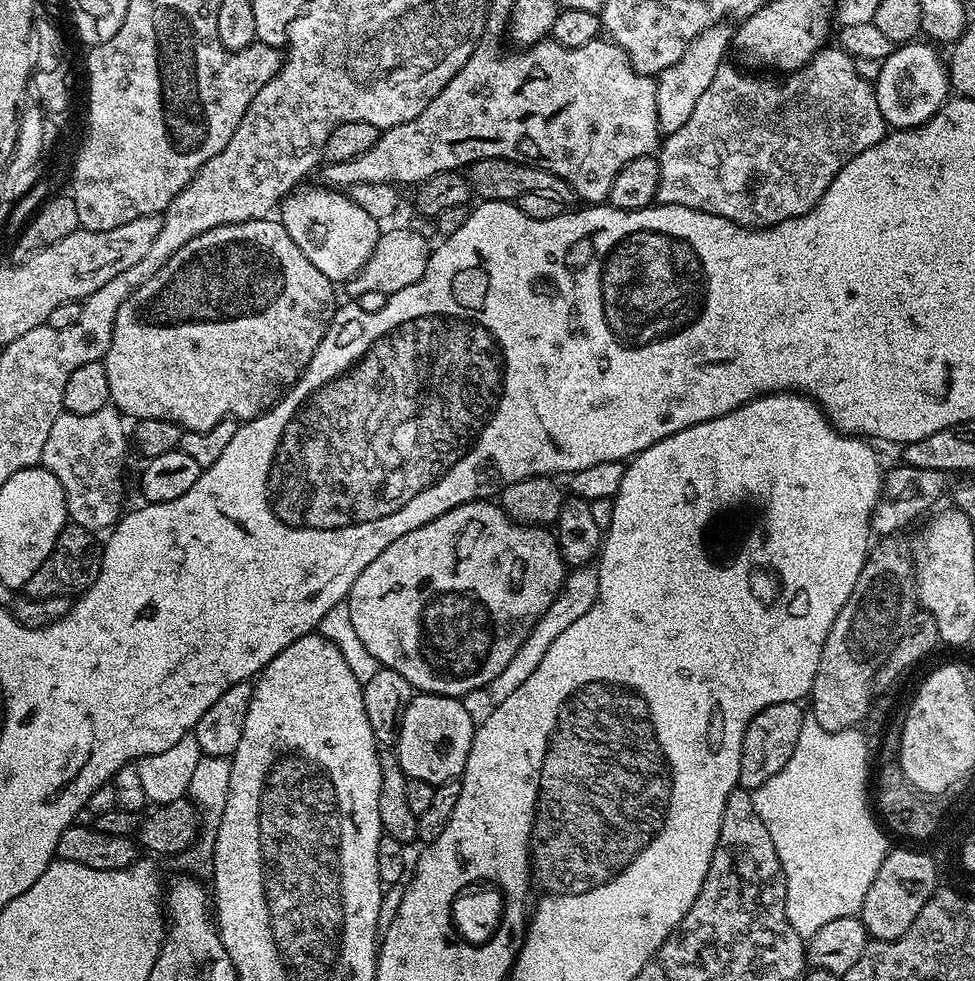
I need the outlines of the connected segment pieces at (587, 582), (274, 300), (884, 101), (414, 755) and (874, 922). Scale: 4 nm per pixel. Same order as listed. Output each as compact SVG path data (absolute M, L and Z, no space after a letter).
M592 566L571 569L565 575L564 587L556 593L554 602L550 602L546 614L542 614L542 618L538 618L538 622L530 630L526 642L522 642L518 654L514 654L514 658L510 658L510 666L506 666L506 670L502 670L502 674L498 674L498 678L492 680L496 683L494 700L499 702L510 698L510 694L514 694L514 690L518 690L518 686L522 686L522 682L526 682L526 678L530 678L530 674L534 674L534 670L538 670L538 662L542 662L542 654L546 654L546 650L550 650L550 642L554 642L554 638L558 638L558 634L562 634L562 630L567 630L573 622L578 622L578 618L582 618L582 614L586 614L586 610L590 610L590 606L594 606L597 598L597 569Z
M265 218L247 220L241 224L223 224L190 238L186 246L174 250L174 254L162 268L145 284L135 288L127 300L120 304L112 323L110 346L102 361L106 379L110 382L111 407L119 410L125 417L132 416L133 421L162 418L189 432L210 430L218 426L218 422L229 418L237 422L247 422L255 416L261 416L284 397L285 392L300 379L310 358L314 358L314 350L318 350L326 330L332 325L332 316L338 307L336 292L332 288L335 288L333 280L326 278L326 274L322 274L322 270L318 270L318 266L314 266L314 262L310 262L310 258L306 258L306 254L302 254L298 246L294 246L294 238L286 234L279 219Z
M909 42L893 47L891 54L882 61L874 82L878 110L882 110L882 118L889 129L916 128L925 124L949 99L950 85L945 61L931 43L920 43Z
M432 692L413 695L402 718L400 736L394 745L396 759L409 780L439 786L463 777L466 758L470 754L472 735L477 727L466 714L462 699L454 696L435 696Z
M893 847L888 857L882 862L874 882L870 882L870 890L866 890L866 898L862 902L858 918L864 923L869 937L876 942L887 942L902 938L906 930L918 918L922 906L926 906L929 898L935 894L938 881L936 881L936 864L924 852L915 852L915 847Z

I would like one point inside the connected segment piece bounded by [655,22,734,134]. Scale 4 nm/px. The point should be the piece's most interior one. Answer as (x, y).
(678, 88)

